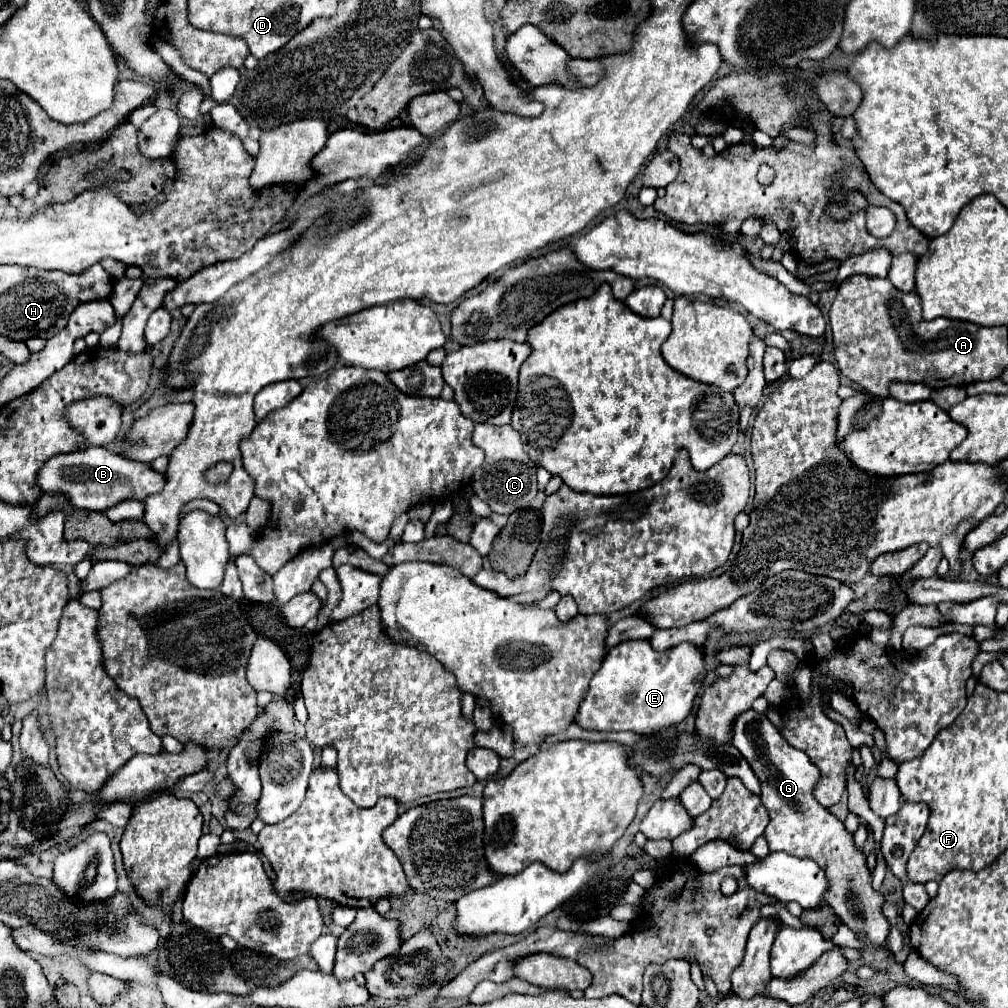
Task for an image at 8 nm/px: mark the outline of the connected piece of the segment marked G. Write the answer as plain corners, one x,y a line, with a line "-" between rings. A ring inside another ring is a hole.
753,709
735,717
731,743
743,753
743,757
747,757
747,763
761,779
761,801
771,815
765,829
771,851
785,851
795,857
809,857
817,861
831,881
827,905
851,931
861,933
865,941
887,947
889,923
881,913
885,899
871,887
871,871
867,869
865,853
855,849
853,835
847,833
845,825
813,797
815,783
819,781
819,769
803,751
791,747
765,715
755,713

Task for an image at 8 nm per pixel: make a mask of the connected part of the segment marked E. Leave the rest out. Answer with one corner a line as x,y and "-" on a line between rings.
645,639
623,641
607,653
603,665
591,679
575,723
591,731
661,731
681,723
689,715
703,677
705,659
695,645
681,643
665,653
657,653

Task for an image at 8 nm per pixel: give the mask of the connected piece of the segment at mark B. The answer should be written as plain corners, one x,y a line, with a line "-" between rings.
87,447
73,453
59,453
59,457
47,459
39,469
39,487
43,493
65,495
73,507
89,511
105,511
119,501
137,499
143,501
147,495
159,493
165,485
165,477
149,469
149,465
123,459
105,447

